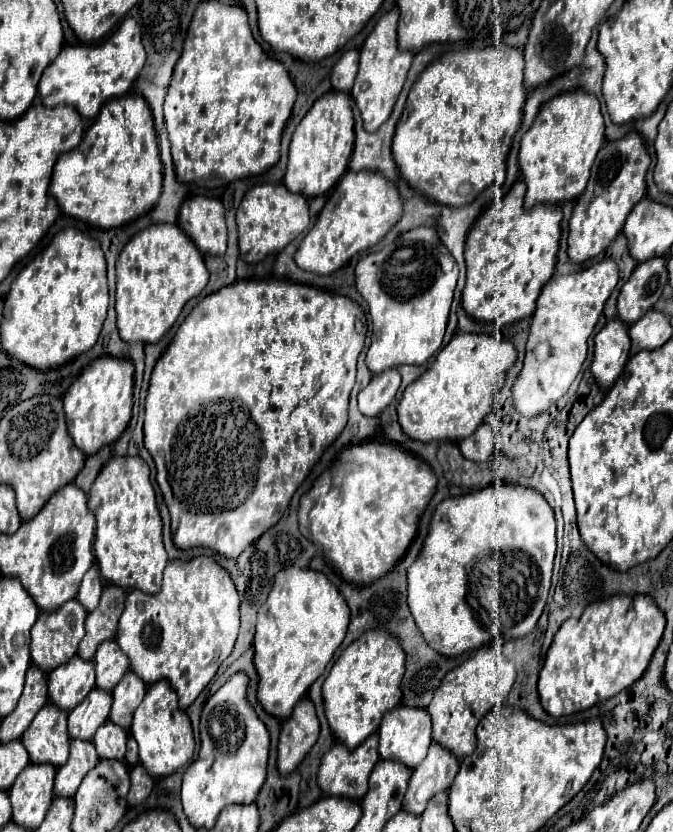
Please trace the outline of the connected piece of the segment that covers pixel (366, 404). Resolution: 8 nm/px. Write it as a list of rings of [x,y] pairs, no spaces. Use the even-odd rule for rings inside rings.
[[[386,369],[386,373],[372,375],[370,383],[358,393],[358,411],[366,417],[378,417],[392,403],[398,387],[398,369]]]

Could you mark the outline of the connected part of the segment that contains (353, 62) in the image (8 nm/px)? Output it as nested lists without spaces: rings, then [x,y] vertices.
[[[350,49],[338,59],[338,63],[332,69],[330,81],[332,81],[334,91],[350,93],[350,85],[354,85],[356,71],[358,71],[358,51]]]

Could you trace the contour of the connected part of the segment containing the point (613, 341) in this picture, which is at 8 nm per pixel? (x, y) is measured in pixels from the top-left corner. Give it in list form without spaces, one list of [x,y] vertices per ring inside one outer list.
[[[612,319],[594,337],[594,345],[592,375],[602,389],[610,389],[630,359],[628,327],[620,319]]]

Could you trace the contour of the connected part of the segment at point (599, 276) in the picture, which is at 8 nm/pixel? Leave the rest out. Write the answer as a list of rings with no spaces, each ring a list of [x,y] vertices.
[[[604,259],[592,267],[550,279],[538,301],[530,323],[530,335],[526,343],[526,357],[520,375],[512,387],[514,407],[524,417],[536,417],[548,411],[574,383],[588,353],[588,337],[592,335],[604,303],[618,283],[618,265]]]

